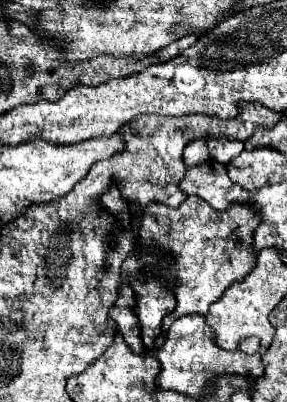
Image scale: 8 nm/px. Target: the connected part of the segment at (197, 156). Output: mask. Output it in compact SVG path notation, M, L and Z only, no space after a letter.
M201 137L201 139L191 141L191 143L187 145L187 149L183 151L183 161L185 161L189 167L207 161L207 157L209 157L209 151L207 151L207 139L209 139L209 137Z

